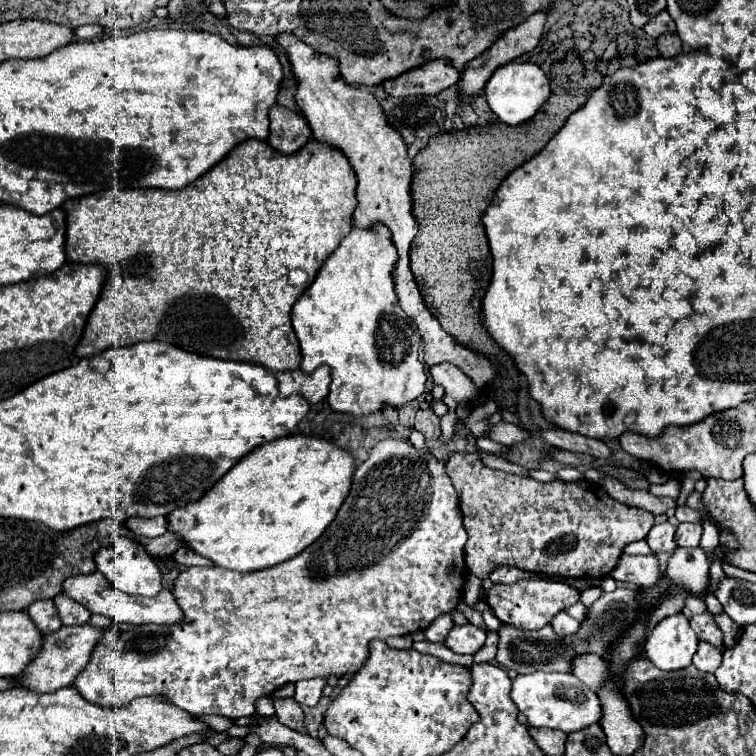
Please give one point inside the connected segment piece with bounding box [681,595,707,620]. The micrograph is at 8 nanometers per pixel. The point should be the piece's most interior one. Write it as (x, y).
(693, 605)

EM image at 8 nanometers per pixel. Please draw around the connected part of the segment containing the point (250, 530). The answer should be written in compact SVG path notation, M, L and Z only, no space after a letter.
M290 435L244 455L194 503L194 523L184 525L184 531L182 509L174 509L166 519L174 535L218 567L240 573L268 569L298 555L322 535L350 491L354 467L348 451L318 437Z

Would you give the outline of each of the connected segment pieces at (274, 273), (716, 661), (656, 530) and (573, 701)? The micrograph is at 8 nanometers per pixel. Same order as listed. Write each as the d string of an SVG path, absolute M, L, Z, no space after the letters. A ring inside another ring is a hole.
M248 139L240 143L230 155L226 155L218 165L214 165L208 173L198 177L194 183L190 183L184 189L178 191L166 191L166 189L108 189L108 191L98 191L86 197L70 199L62 205L66 213L66 259L70 263L98 263L98 265L118 265L120 267L120 277L122 277L122 287L110 289L110 285L104 285L102 297L94 305L92 313L88 315L82 339L76 345L76 357L90 357L94 353L106 351L110 347L120 347L120 345L134 345L140 341L166 341L170 345L176 345L180 349L198 353L198 355L208 355L216 359L232 359L232 361L244 361L244 363L256 363L262 365L270 371L294 371L300 365L300 347L298 339L294 335L292 323L290 323L290 309L296 303L296 299L304 293L304 289L314 281L318 269L322 267L324 259L340 245L346 233L352 229L352 213L356 207L354 199L354 171L346 157L326 145L310 139L300 151L294 155L280 155L274 151L266 141L256 141ZM292 269L304 269L308 271L310 279L302 287L294 287L288 283L288 271Z
M700 641L698 643L698 651L694 653L694 659L692 663L700 669L700 671L706 671L706 673L714 673L720 663L722 663L722 649L710 645L710 643L704 643Z
M664 521L660 525L654 525L650 533L646 535L646 543L652 549L652 553L672 553L676 549L674 541L674 525Z
M572 673L518 675L516 681L512 683L510 697L520 709L520 713L528 717L528 723L532 727L550 727L550 729L560 729L564 733L572 733L602 719L602 703L598 695L590 691Z

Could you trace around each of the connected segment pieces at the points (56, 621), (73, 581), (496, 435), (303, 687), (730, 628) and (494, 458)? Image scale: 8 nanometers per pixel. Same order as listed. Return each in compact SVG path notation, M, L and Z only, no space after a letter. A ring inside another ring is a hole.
M52 599L34 601L34 603L28 607L28 615L30 615L30 619L34 621L34 625L36 625L42 633L54 633L54 631L58 631L60 625L62 625Z
M94 571L90 575L76 575L76 577L68 577L64 581L64 593L68 597L72 597L74 601L78 601L80 605L84 605L88 611L92 613L100 613L106 615L118 623L126 623L126 625L142 625L142 623L154 623L154 625L174 625L182 621L182 609L178 607L174 595L168 589L162 589L158 597L150 599L150 597L134 597L134 595L126 595L122 591L118 591L116 587L108 585L110 581L100 573Z
M500 421L500 423L496 423L496 425L490 427L490 431L488 431L486 437L492 439L492 441L498 441L498 443L502 443L502 445L514 445L514 443L518 443L518 441L524 441L524 439L532 437L532 435L530 435L528 431L518 429L514 423Z
M322 677L322 679L302 679L302 681L296 683L294 699L300 705L314 707L320 701L320 693L322 693L324 685L328 685L328 677Z
M718 613L712 617L714 617L714 621L718 621L718 627L724 631L724 647L734 647L740 637L742 627L738 627L726 613Z
M482 455L482 463L490 469L500 469L500 471L506 471L506 473L512 473L512 475L528 475L528 469L526 467L520 467L520 465L514 465L498 455Z

